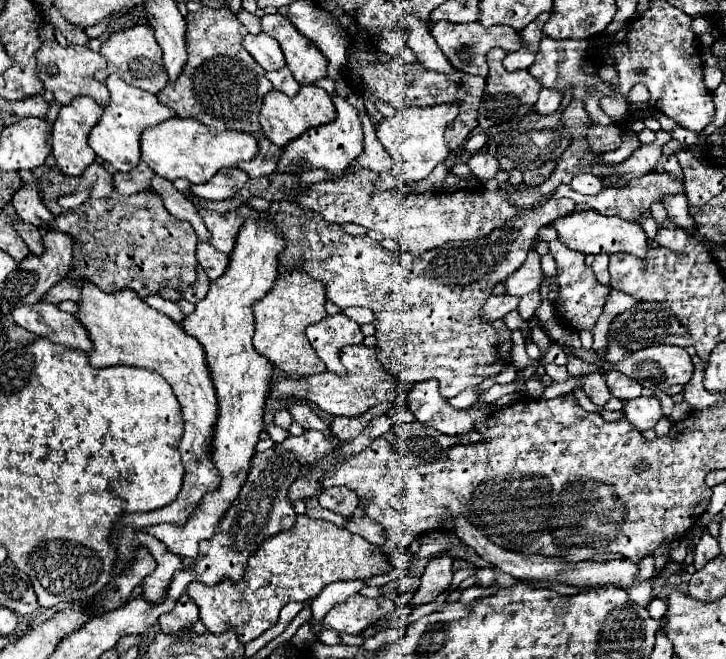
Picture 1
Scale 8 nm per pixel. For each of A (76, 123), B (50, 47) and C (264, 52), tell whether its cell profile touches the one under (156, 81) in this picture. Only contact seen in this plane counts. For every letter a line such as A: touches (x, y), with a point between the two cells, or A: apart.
A: apart
B: touches (100, 69)
C: apart

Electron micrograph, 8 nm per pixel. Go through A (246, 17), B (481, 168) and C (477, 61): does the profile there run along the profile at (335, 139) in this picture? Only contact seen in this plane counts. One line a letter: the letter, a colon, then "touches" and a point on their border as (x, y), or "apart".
A: apart
B: apart
C: apart

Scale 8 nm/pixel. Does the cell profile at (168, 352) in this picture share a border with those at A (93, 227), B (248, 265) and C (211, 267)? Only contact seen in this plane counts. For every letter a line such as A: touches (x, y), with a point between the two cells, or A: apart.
A: touches (107, 291)
B: touches (209, 454)
C: apart

